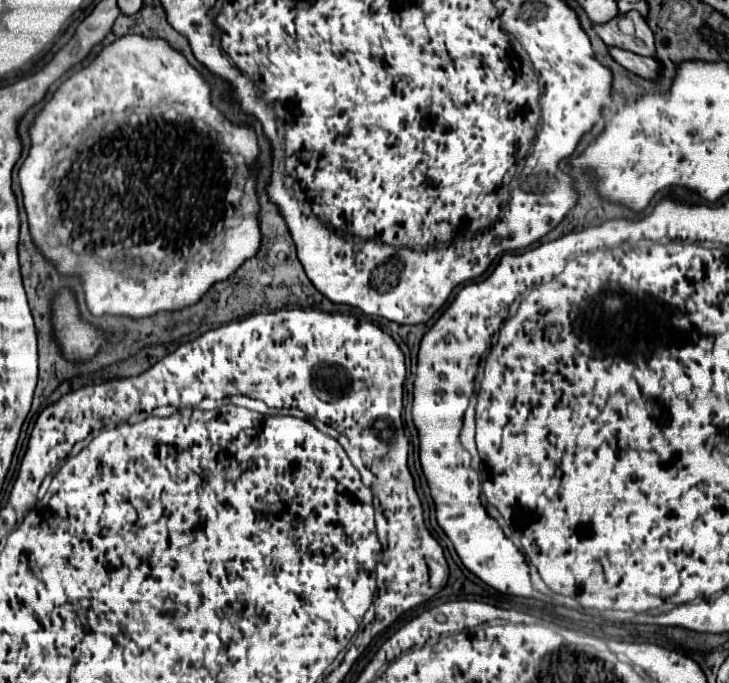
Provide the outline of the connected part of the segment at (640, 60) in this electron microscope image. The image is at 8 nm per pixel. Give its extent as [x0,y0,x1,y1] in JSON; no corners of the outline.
[610,47,662,81]

